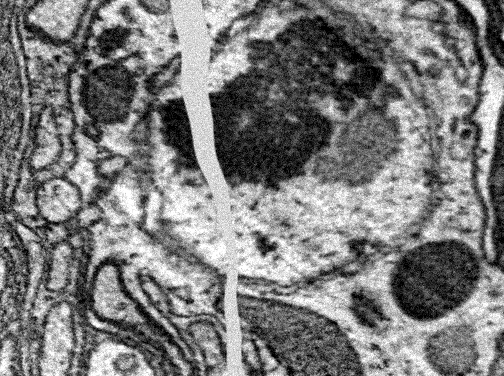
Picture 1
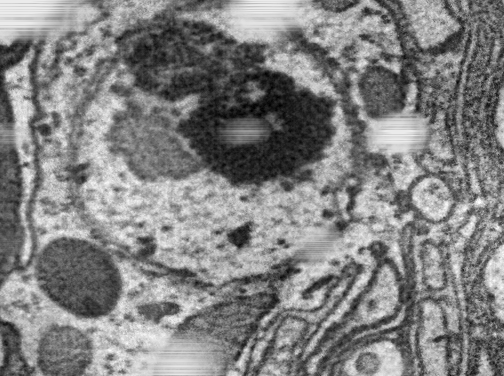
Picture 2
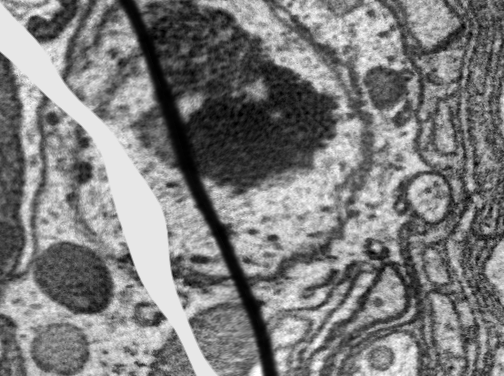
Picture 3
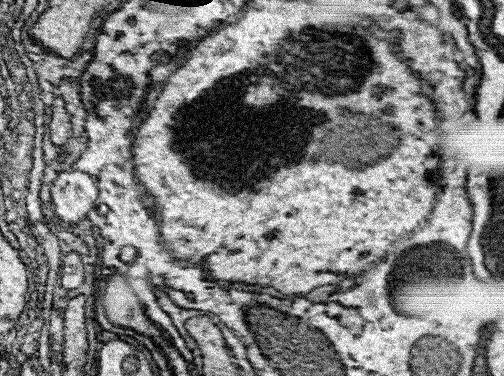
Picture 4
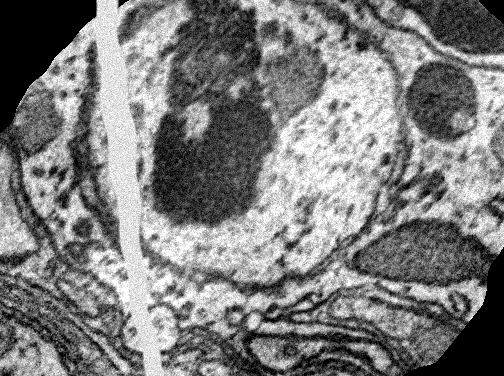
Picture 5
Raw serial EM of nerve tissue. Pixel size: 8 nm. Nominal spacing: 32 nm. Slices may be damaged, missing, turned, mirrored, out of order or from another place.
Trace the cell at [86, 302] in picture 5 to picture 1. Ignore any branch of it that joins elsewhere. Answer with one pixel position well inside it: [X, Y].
[48, 146]

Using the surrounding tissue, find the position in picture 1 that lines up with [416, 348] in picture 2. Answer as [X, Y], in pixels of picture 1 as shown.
[74, 349]

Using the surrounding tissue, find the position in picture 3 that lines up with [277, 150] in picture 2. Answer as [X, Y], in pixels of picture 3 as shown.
[274, 146]

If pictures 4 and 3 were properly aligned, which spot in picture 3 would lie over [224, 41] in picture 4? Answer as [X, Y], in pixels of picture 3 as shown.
[292, 36]

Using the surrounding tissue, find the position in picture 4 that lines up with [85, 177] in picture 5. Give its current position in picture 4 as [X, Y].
[164, 62]

